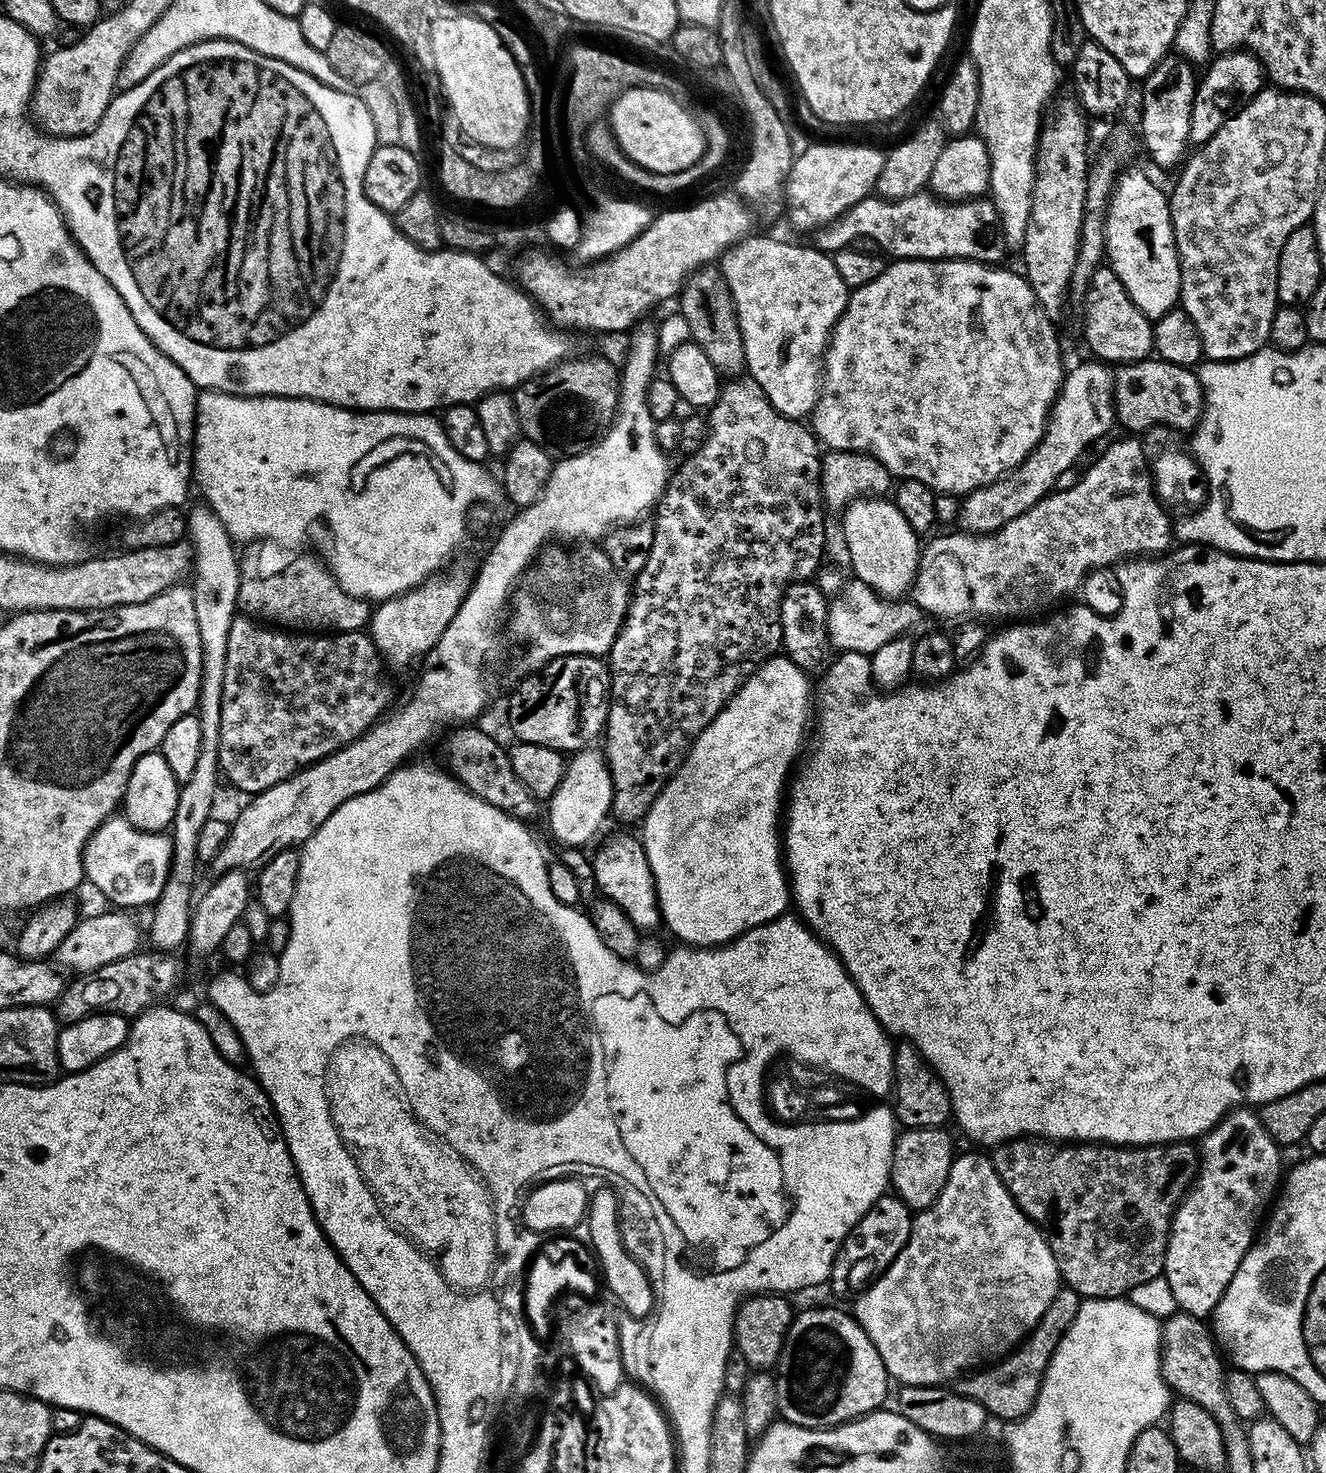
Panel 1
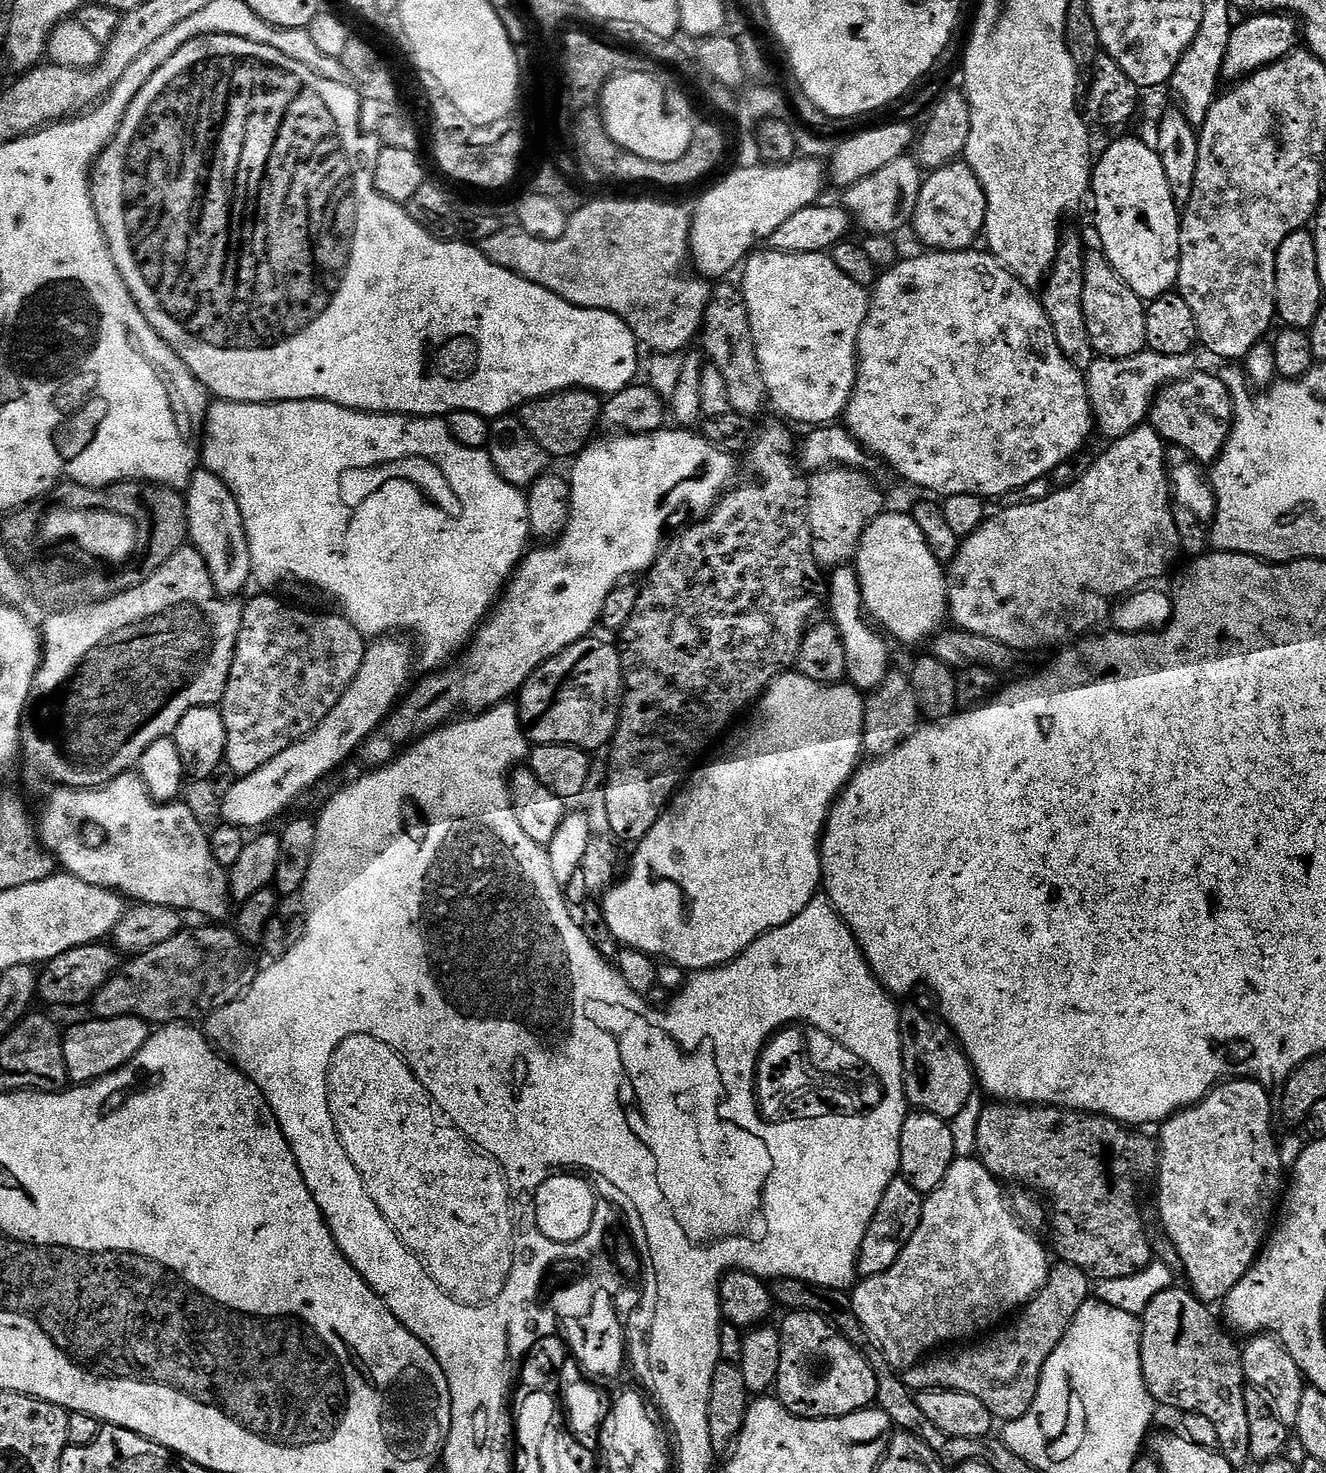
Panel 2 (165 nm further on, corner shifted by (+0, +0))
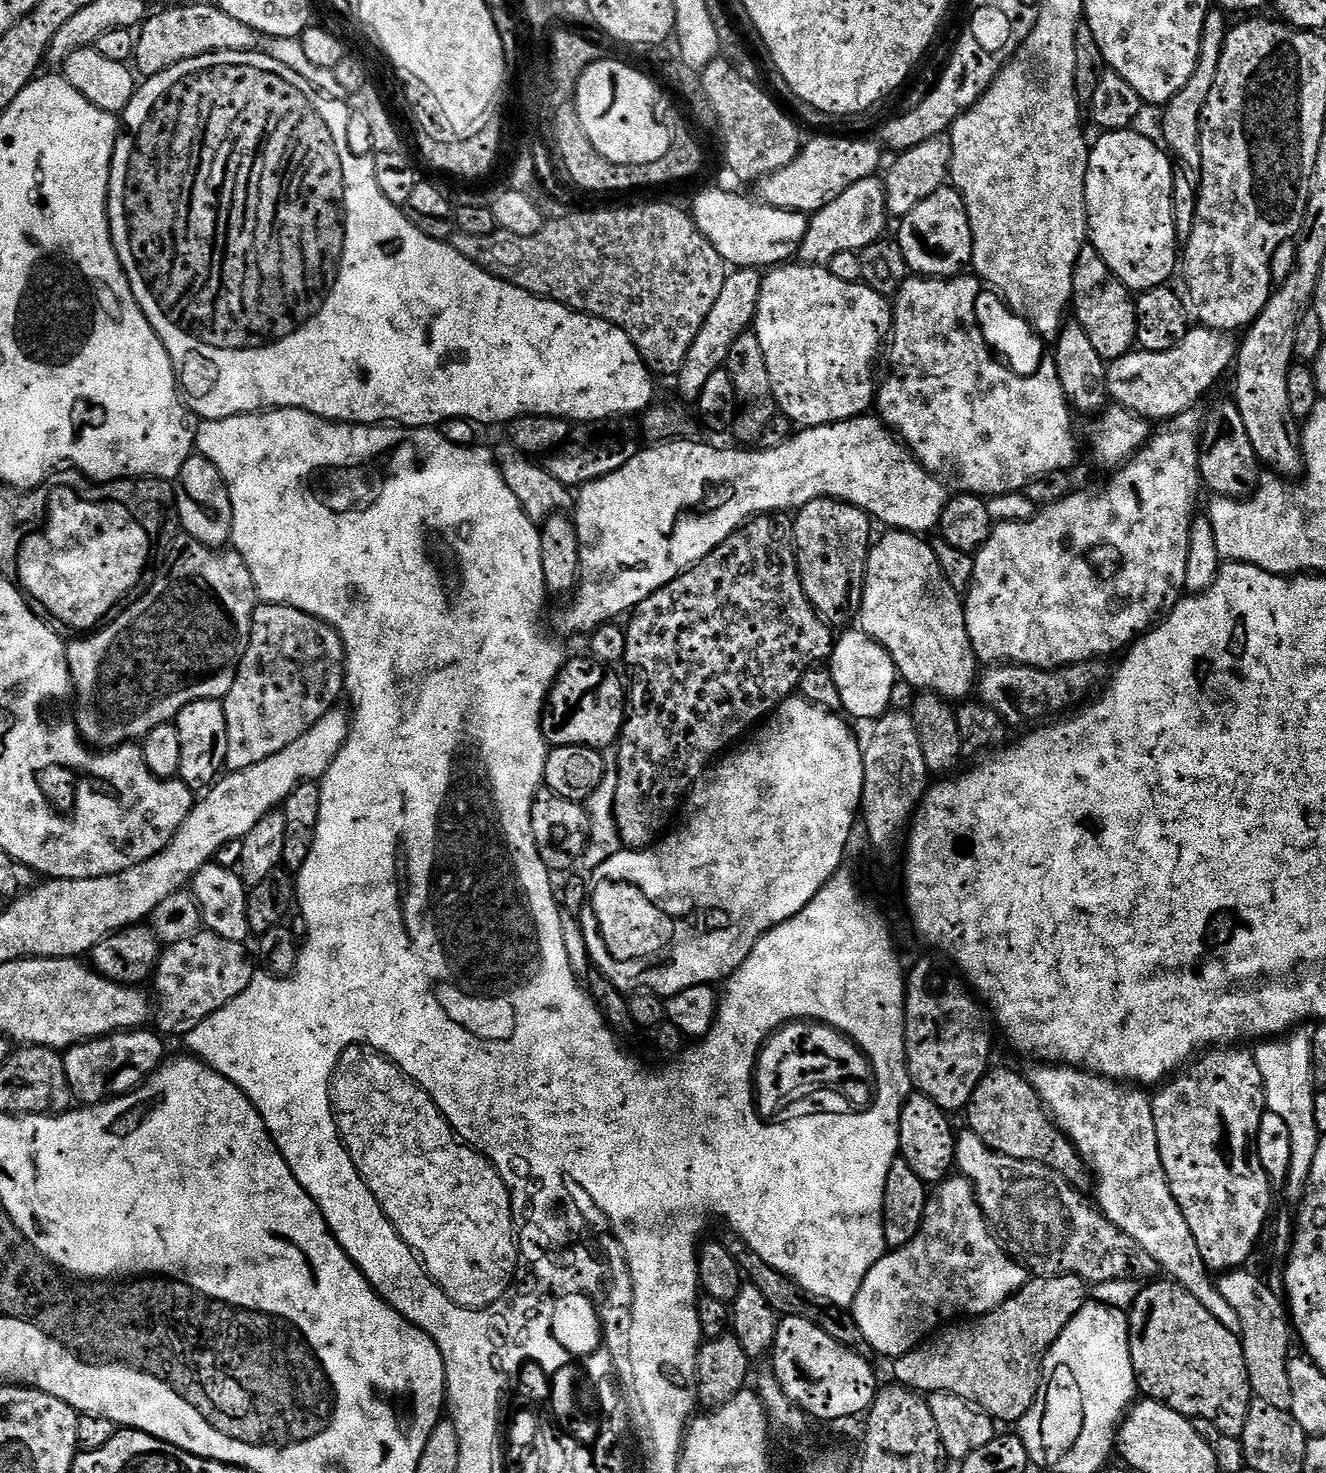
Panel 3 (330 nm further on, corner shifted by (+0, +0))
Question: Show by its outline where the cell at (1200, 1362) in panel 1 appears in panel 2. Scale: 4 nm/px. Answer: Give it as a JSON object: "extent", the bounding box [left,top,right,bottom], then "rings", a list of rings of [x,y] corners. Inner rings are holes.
{"extent":[1140,1286,1248,1434],"rings":[[[1173,1286],[1154,1297],[1146,1306],[1142,1315],[1140,1329],[1140,1357],[1142,1358],[1142,1374],[1148,1387],[1148,1392],[1157,1405],[1168,1408],[1181,1408],[1181,1413],[1197,1412],[1210,1422],[1221,1434],[1227,1433],[1227,1428],[1241,1427],[1248,1418],[1248,1394],[1244,1374],[1244,1357],[1241,1345],[1235,1344],[1228,1337],[1229,1329],[1216,1321],[1209,1305],[1193,1294],[1187,1288]]]}

